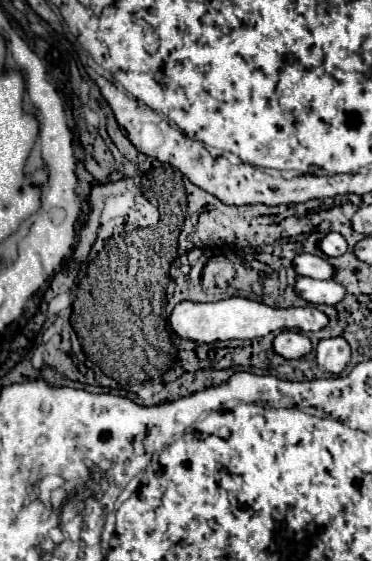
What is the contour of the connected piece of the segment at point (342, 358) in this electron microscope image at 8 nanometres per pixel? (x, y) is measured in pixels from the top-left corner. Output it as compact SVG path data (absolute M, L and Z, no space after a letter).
M328 338L320 340L316 348L316 360L318 366L322 366L330 374L340 374L346 364L350 362L350 344L344 338Z

